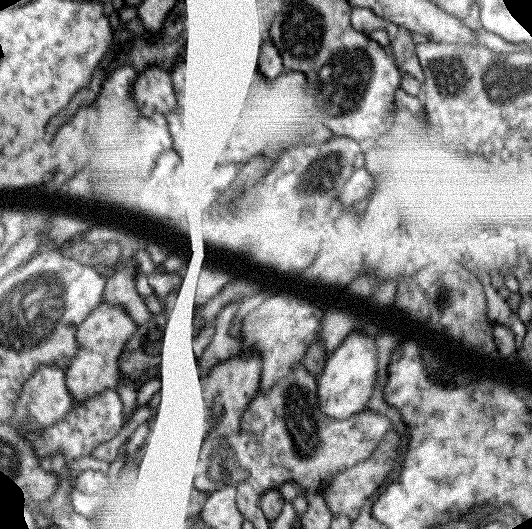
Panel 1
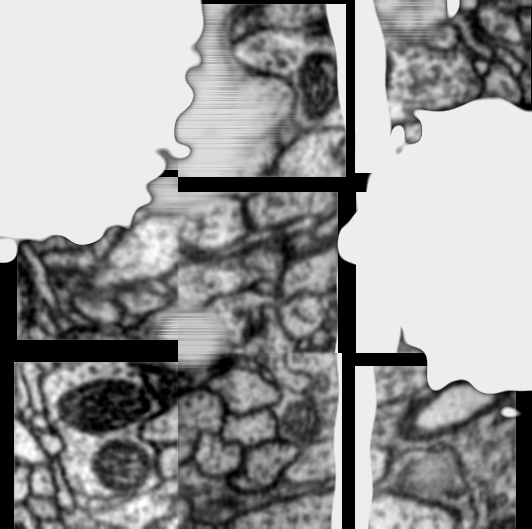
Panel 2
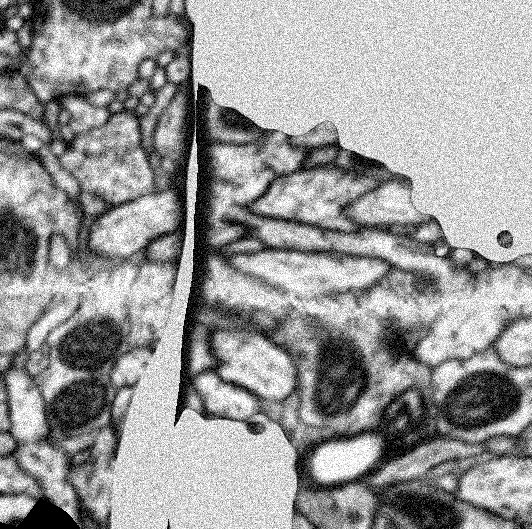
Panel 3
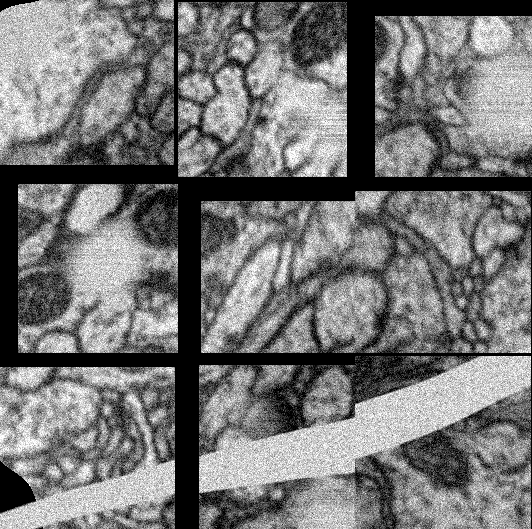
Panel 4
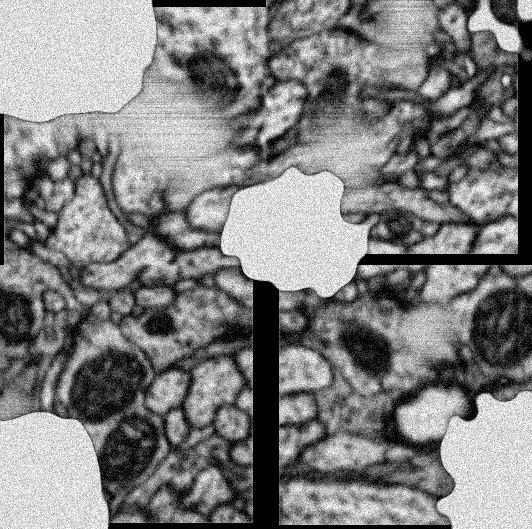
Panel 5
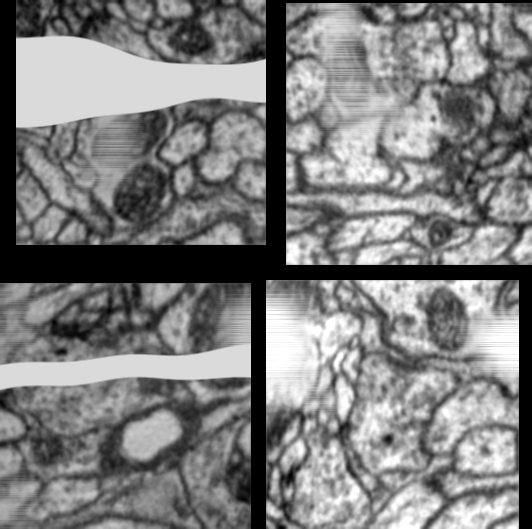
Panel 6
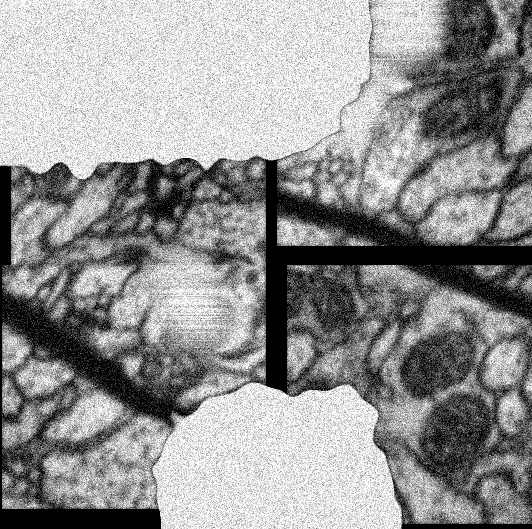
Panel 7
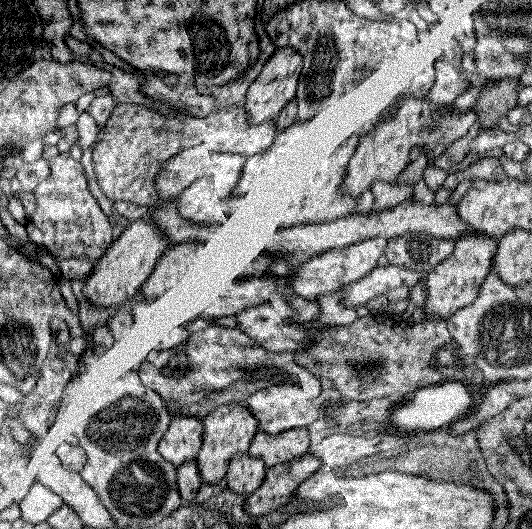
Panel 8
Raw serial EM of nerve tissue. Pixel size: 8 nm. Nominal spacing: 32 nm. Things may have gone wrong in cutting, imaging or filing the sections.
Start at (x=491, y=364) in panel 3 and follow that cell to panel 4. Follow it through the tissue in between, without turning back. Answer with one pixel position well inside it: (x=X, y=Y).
(x=39, y=299)

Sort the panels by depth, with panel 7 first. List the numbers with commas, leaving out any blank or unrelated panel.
7, 4, 3, 5, 8, 6, 1, 2

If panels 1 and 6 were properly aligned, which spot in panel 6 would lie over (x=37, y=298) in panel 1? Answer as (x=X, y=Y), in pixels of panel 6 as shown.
(x=218, y=330)

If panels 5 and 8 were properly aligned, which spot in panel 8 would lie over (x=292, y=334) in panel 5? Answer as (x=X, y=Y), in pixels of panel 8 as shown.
(x=288, y=374)

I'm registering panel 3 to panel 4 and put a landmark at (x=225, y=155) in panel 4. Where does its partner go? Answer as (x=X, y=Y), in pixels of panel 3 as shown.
(x=227, y=321)

